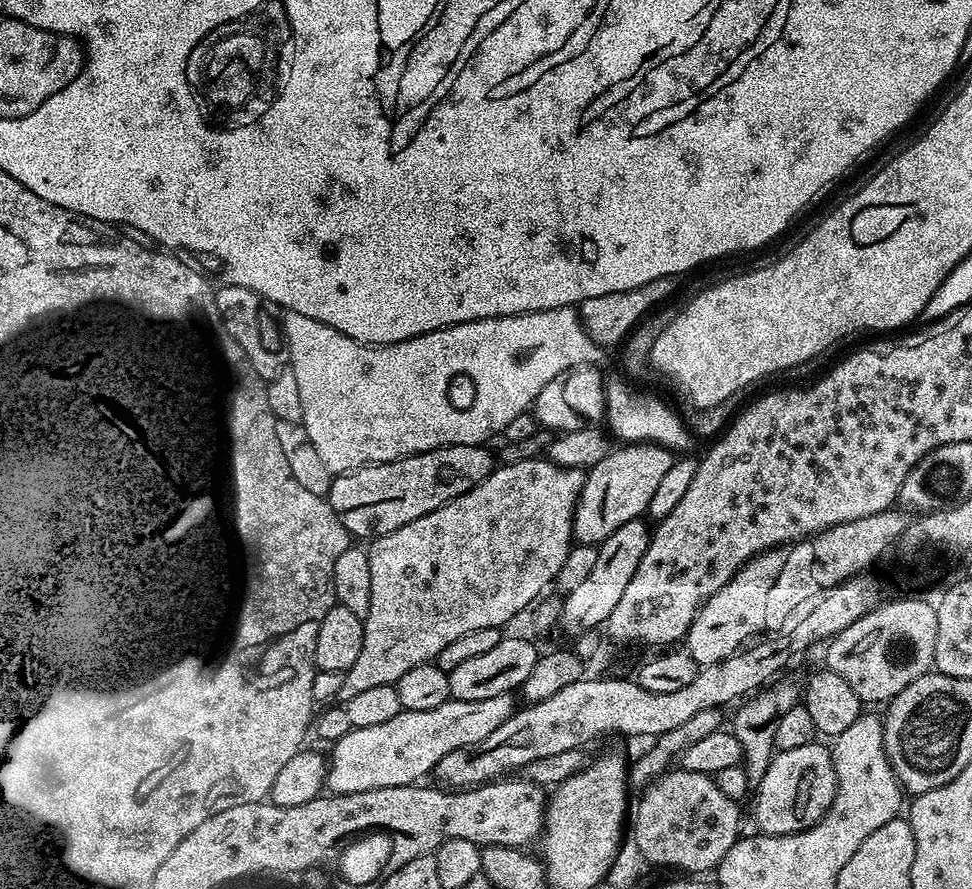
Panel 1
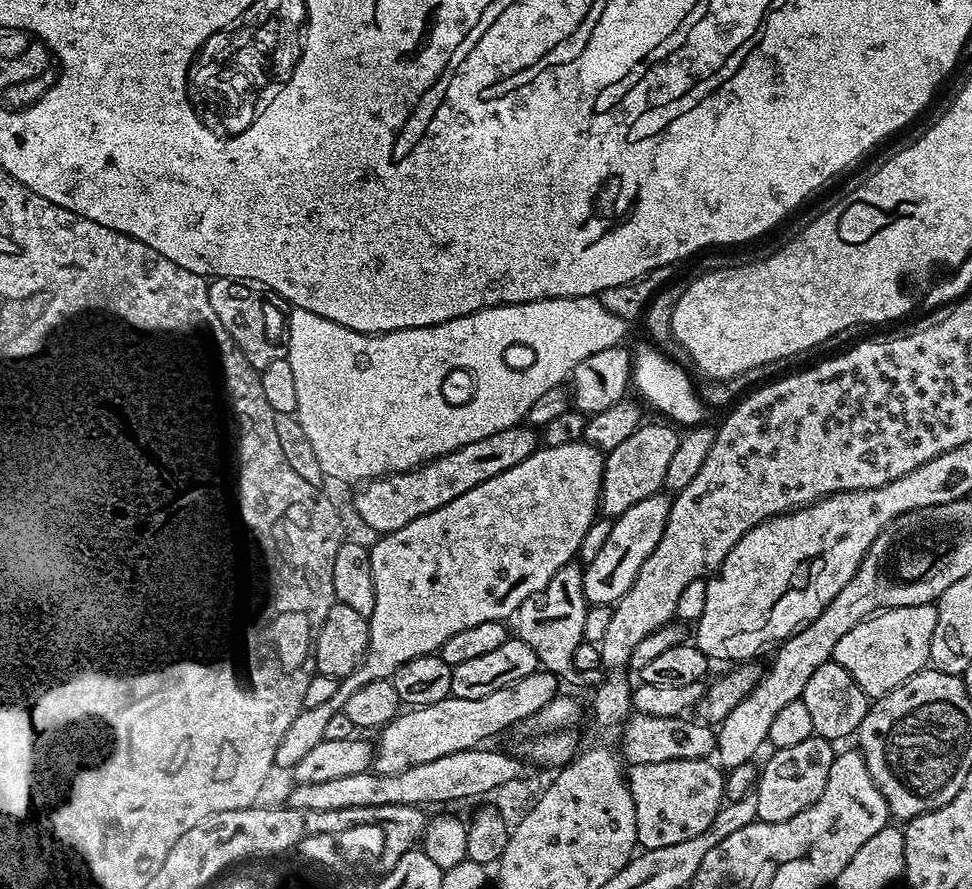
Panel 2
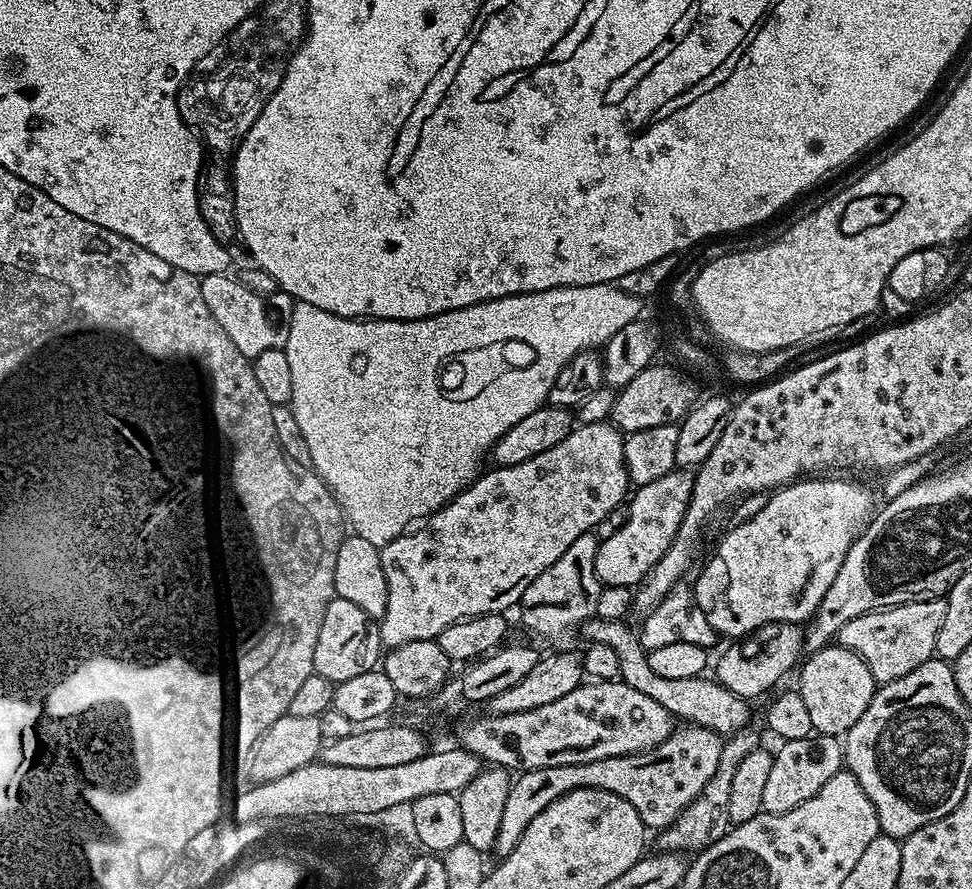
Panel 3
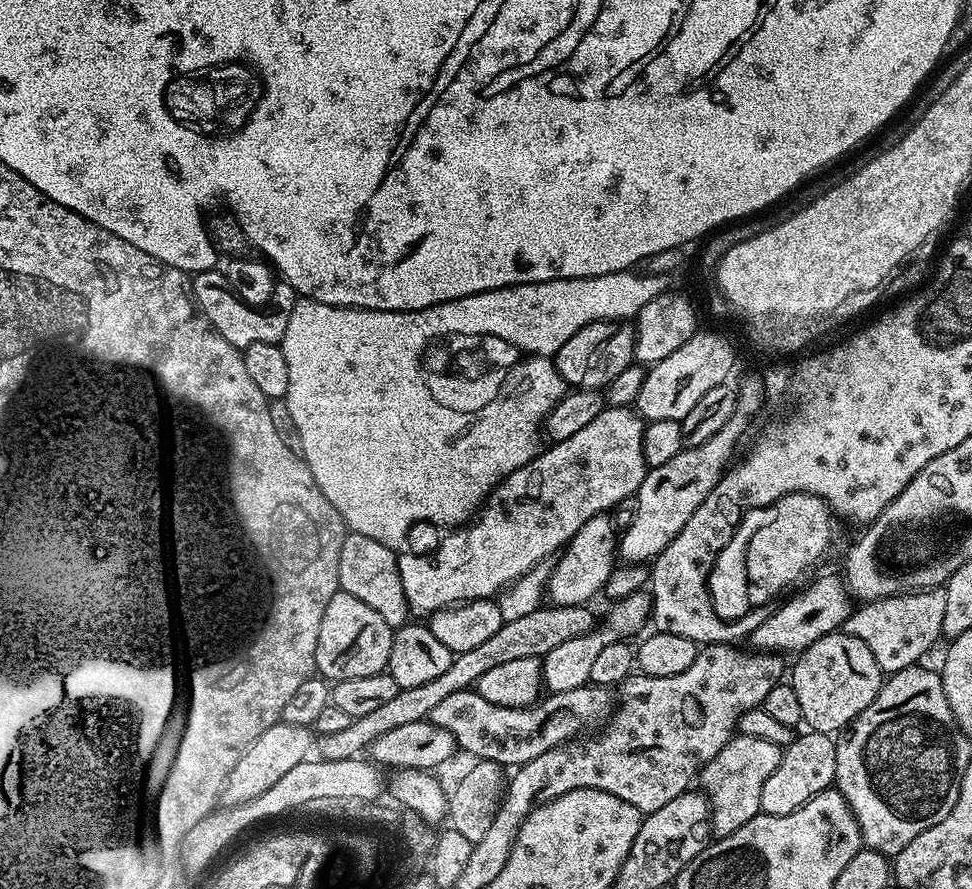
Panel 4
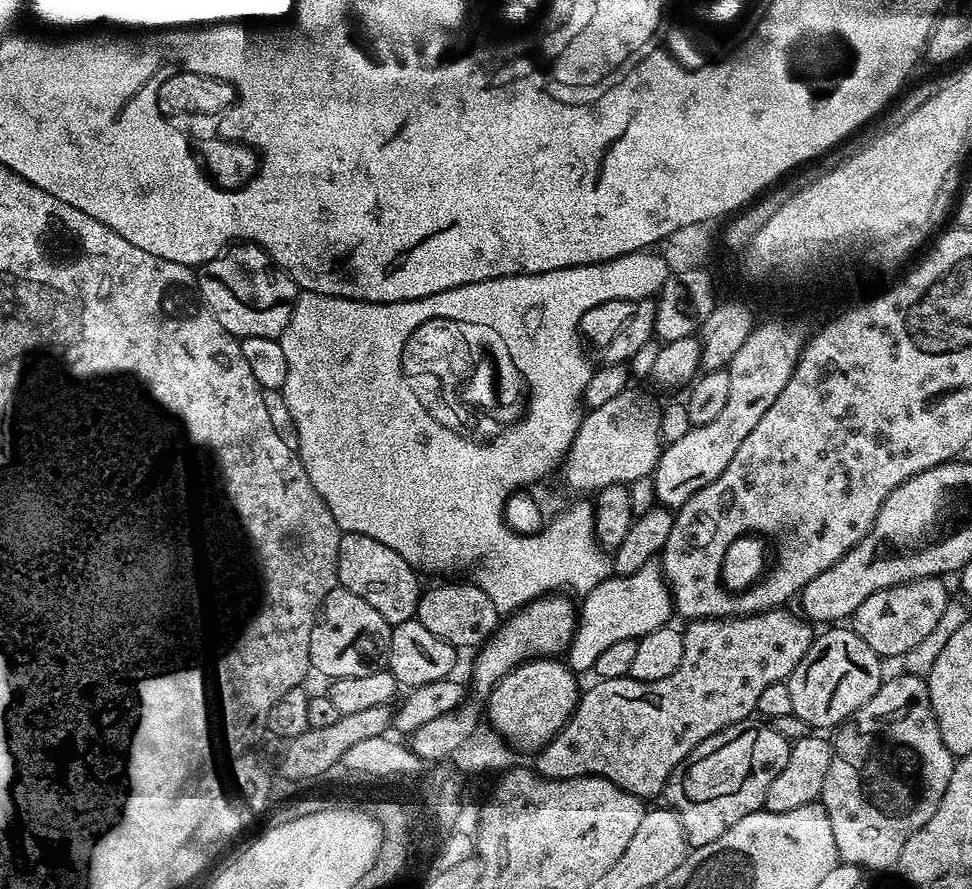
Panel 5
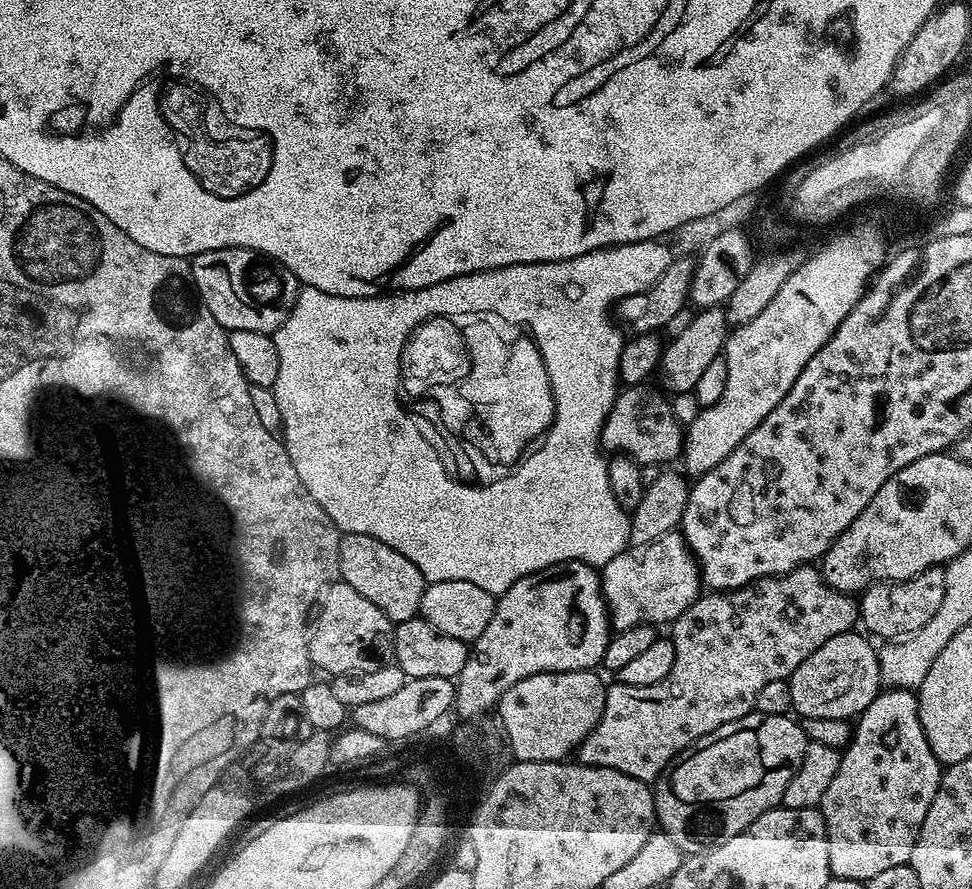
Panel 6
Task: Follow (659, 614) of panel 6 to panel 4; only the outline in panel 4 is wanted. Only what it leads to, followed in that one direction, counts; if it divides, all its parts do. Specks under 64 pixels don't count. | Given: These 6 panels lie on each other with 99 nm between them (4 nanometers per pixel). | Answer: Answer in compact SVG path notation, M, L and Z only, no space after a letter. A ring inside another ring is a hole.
M641 590L630 594L626 598L615 601L608 612L608 625L597 626L585 636L570 638L562 642L562 646L554 646L550 654L542 658L542 684L549 693L565 692L566 690L578 690L585 687L590 681L590 669L597 655L610 642L632 638L643 624L649 623L652 614L652 598L647 591Z

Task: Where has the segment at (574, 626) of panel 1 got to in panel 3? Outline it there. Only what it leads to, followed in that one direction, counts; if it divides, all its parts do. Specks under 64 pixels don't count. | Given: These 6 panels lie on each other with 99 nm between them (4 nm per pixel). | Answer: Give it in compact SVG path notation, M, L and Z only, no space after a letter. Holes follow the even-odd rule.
M675 467L670 474L662 474L662 478L654 478L654 482L639 485L631 493L626 522L611 538L599 541L594 570L603 587L639 585L658 558L670 550L678 526L682 526L686 506L690 506L692 477L689 469Z

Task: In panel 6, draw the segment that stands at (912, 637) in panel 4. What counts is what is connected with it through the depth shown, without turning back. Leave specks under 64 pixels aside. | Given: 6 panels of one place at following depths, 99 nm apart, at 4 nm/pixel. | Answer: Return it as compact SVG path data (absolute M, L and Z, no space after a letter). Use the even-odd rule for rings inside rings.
M943 567L922 570L922 574L909 580L884 580L864 589L858 600L858 620L862 628L864 624L865 633L881 636L881 641L892 642L922 630L922 626L934 618L938 606L942 606L942 594L946 594Z

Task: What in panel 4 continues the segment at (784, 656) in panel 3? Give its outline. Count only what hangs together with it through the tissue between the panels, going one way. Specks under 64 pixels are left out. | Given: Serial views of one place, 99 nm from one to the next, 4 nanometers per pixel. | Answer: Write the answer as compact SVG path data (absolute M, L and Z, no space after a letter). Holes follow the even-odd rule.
M839 575L820 576L805 592L799 592L792 594L797 596L789 595L783 601L785 604L781 608L773 607L768 613L766 622L759 624L752 632L750 643L753 644L751 647L757 653L799 654L805 652L814 642L818 642L818 638L843 629L848 615L854 611L853 597Z

